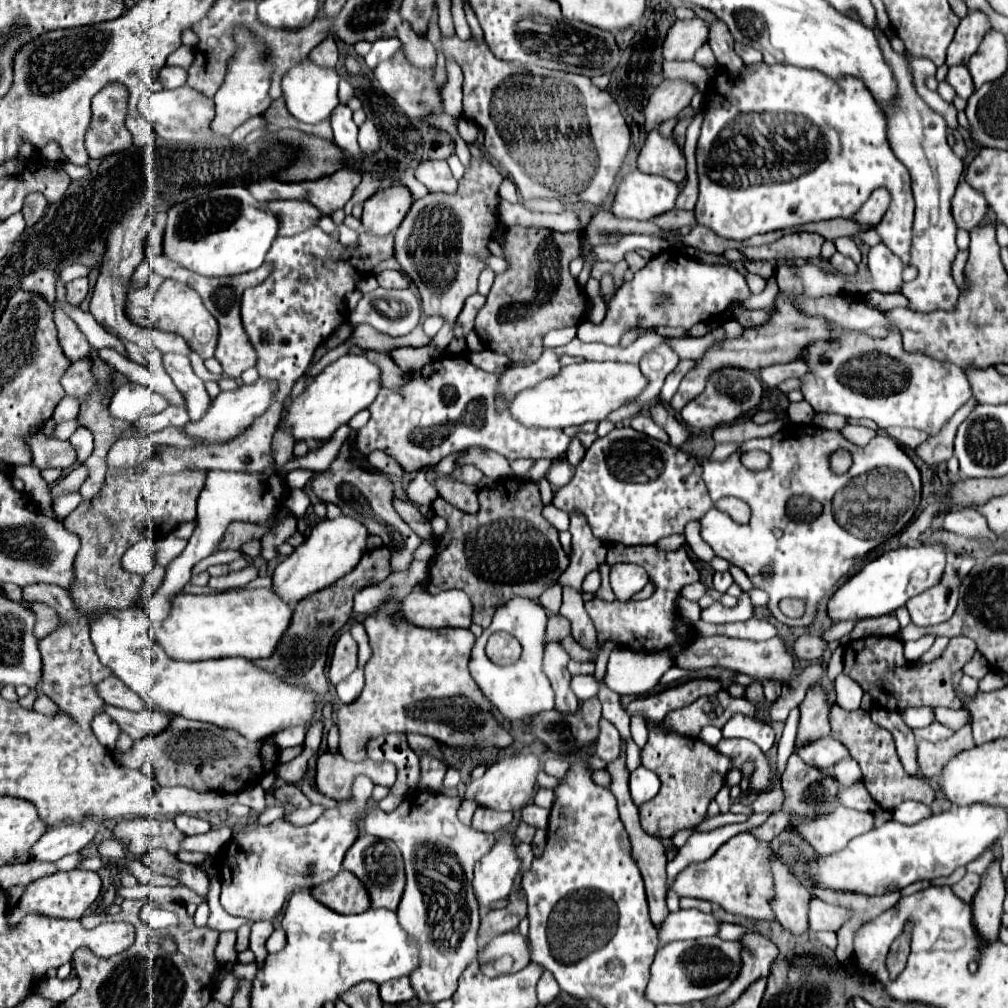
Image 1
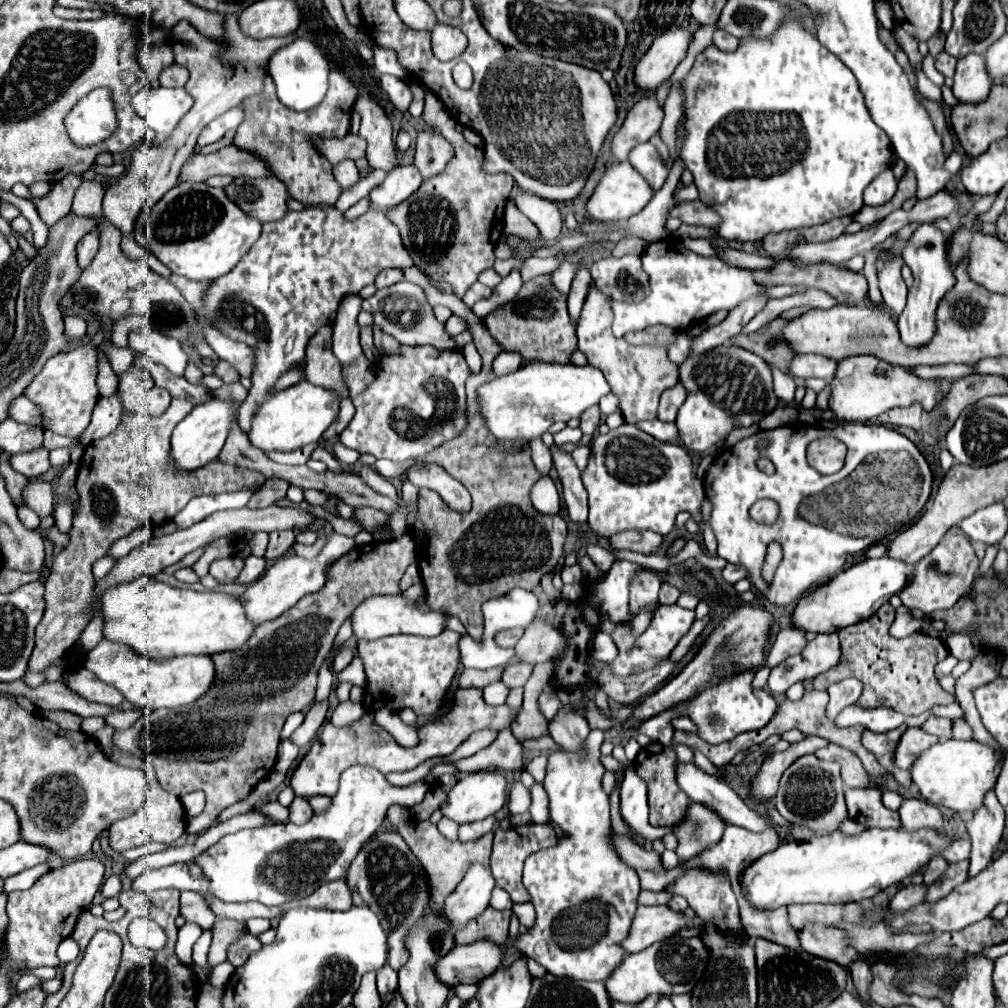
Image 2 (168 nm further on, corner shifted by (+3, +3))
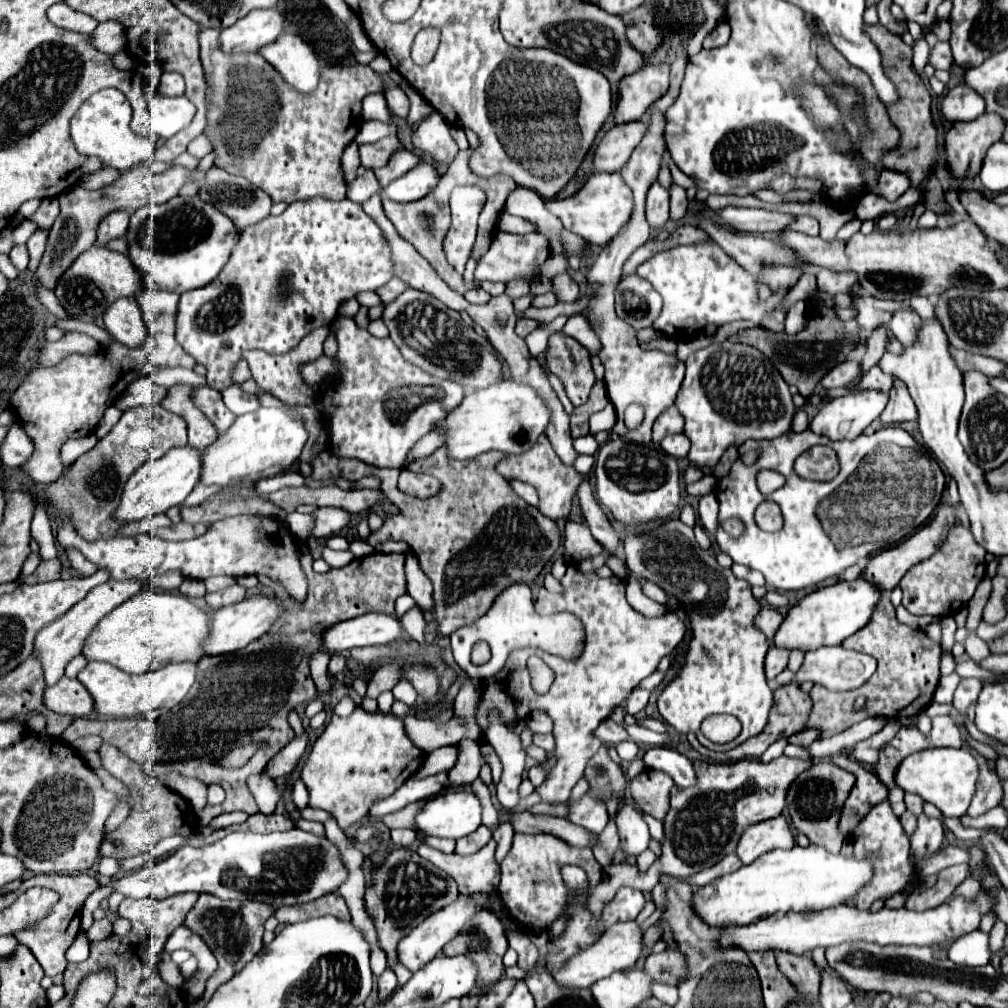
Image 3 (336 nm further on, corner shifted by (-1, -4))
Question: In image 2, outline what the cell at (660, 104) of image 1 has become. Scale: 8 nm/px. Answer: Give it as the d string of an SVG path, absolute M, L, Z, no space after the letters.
M650 93L648 97L640 99L626 115L622 129L614 135L612 155L618 161L624 161L628 157L628 151L632 151L640 143L646 143L660 129L662 119L664 109L658 103L656 93Z

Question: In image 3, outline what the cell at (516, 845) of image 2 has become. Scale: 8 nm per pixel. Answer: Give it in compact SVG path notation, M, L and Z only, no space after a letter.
M514 834L512 848L508 856L502 860L500 870L502 878L498 884L500 900L504 902L510 918L520 926L522 932L542 932L552 926L554 920L558 920L568 910L568 886L562 880L562 866L574 864L586 870L588 874L588 888L594 888L602 876L604 870L596 862L590 848L576 848L568 842L556 838L554 834Z

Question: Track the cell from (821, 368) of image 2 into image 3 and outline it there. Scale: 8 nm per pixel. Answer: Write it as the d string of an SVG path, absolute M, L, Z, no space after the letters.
M846 360L846 362L842 362L840 366L836 366L836 368L832 368L826 376L824 376L824 380L820 382L824 388L838 388L838 386L846 386L846 384L850 384L852 380L856 380L858 376L860 376L860 364L858 362L854 362L854 360Z

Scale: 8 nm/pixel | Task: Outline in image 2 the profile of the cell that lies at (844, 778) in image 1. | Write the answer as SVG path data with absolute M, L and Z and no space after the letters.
M846 787L846 805L850 819L864 823L868 829L898 829L900 817L880 801L882 791L874 787Z

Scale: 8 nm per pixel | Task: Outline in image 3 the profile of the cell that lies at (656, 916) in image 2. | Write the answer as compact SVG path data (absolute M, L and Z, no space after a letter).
M618 922L618 924L612 924L592 946L568 958L568 962L560 970L552 972L552 976L558 982L558 986L574 986L574 988L584 990L584 988L590 988L594 982L598 982L600 978L610 976L612 972L634 966L640 952L642 952L640 926L636 922Z

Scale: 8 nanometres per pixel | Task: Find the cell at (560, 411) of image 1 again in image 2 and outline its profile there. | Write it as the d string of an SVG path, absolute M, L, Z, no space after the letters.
M532 361L522 365L518 371L494 379L478 389L482 415L486 427L496 439L536 439L546 433L546 429L556 423L578 419L588 407L598 405L602 395L610 393L610 385L604 375L592 365L560 365Z

